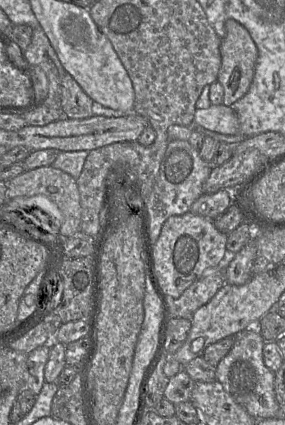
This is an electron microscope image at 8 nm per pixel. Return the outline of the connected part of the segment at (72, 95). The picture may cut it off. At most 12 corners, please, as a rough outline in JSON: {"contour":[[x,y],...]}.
{"contour":[[66,72],[61,107],[69,119],[92,117],[93,102]]}

